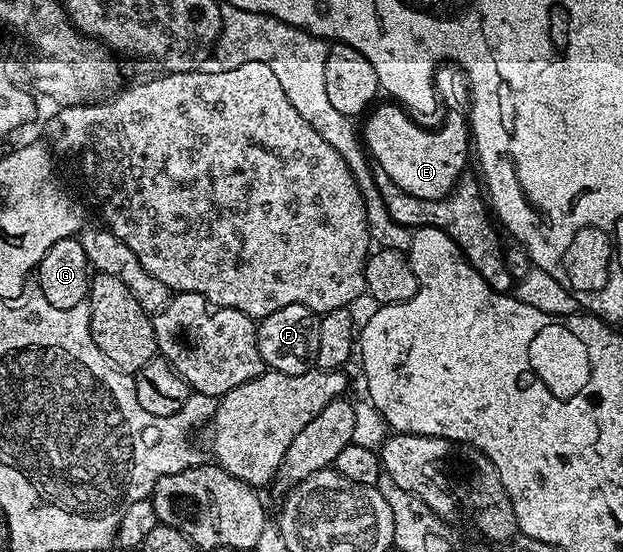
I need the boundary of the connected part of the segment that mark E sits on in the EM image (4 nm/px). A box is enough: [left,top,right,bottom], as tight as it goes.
[360,101,472,199]

